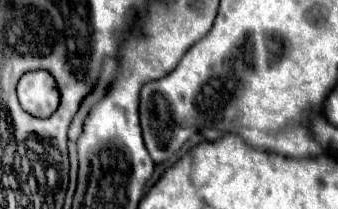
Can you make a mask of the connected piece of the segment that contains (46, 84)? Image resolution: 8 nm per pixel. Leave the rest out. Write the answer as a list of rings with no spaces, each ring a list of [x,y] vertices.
[[[33,70],[23,74],[17,86],[17,96],[25,112],[37,118],[47,118],[59,106],[55,78],[47,70]]]

